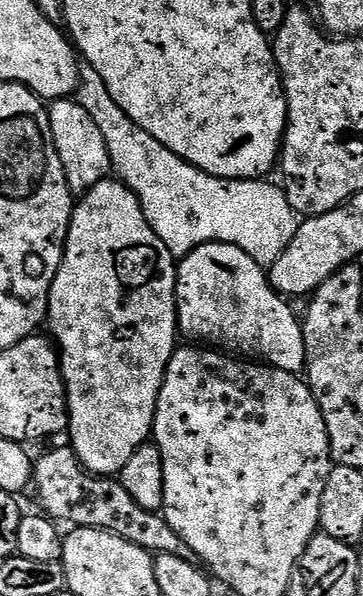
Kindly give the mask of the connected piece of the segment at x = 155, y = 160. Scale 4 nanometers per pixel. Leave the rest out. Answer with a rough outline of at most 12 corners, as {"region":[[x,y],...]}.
{"region":[[81,65],[74,98],[115,177],[183,256],[268,268],[298,215],[272,180],[215,178],[158,144]]}

